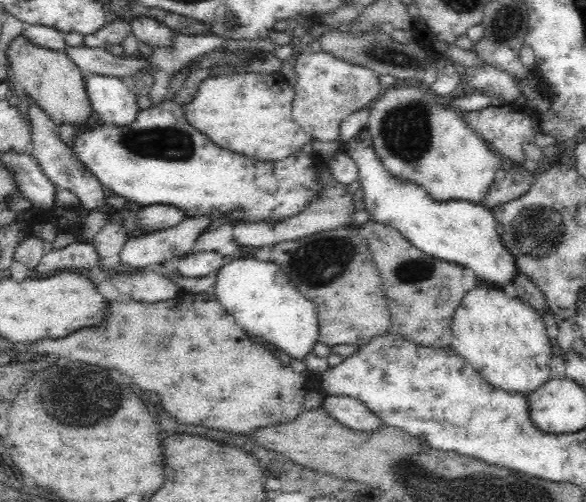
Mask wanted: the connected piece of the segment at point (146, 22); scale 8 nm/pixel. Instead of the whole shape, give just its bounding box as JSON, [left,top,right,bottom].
[129,16,179,49]

